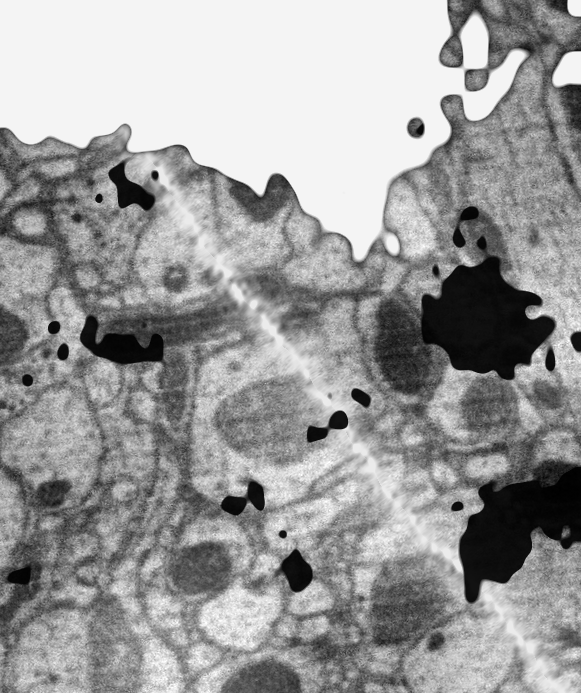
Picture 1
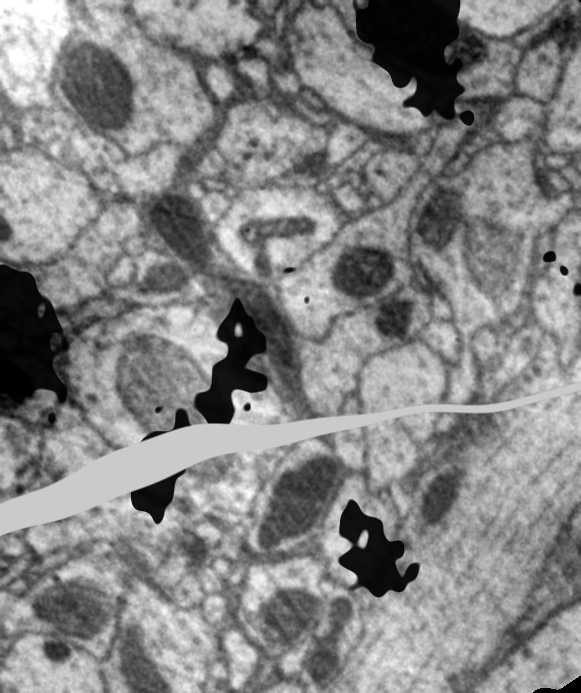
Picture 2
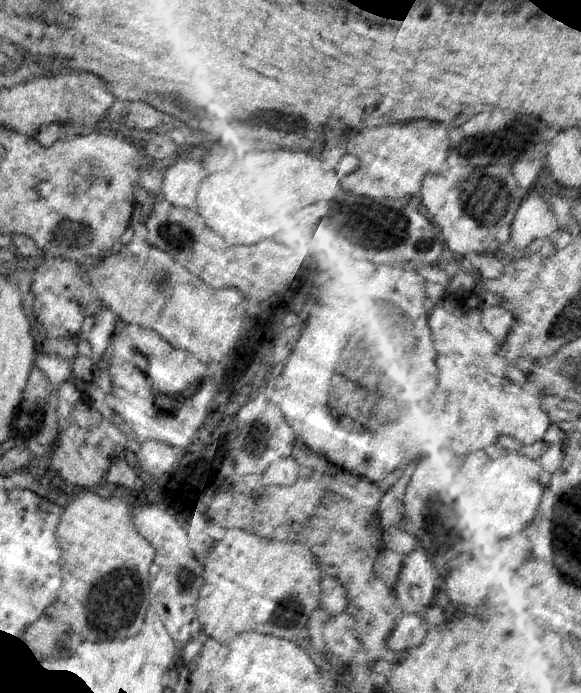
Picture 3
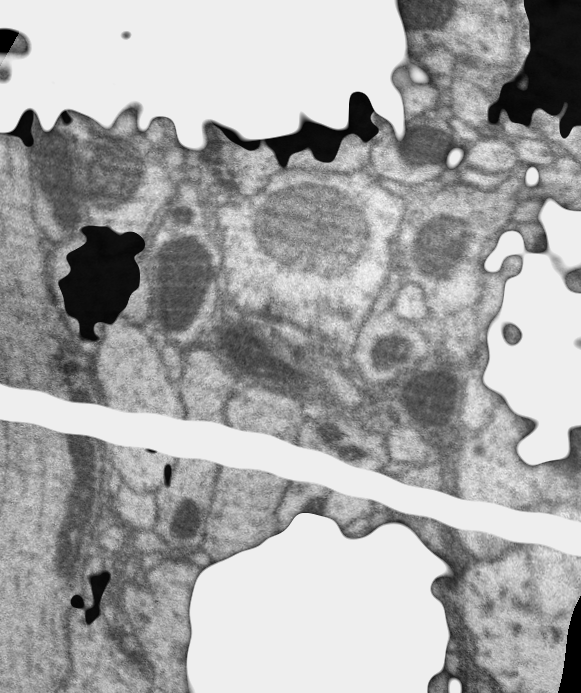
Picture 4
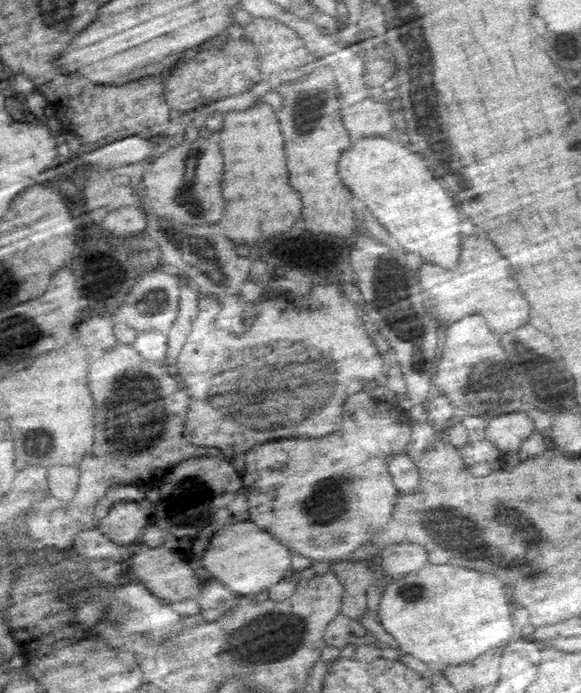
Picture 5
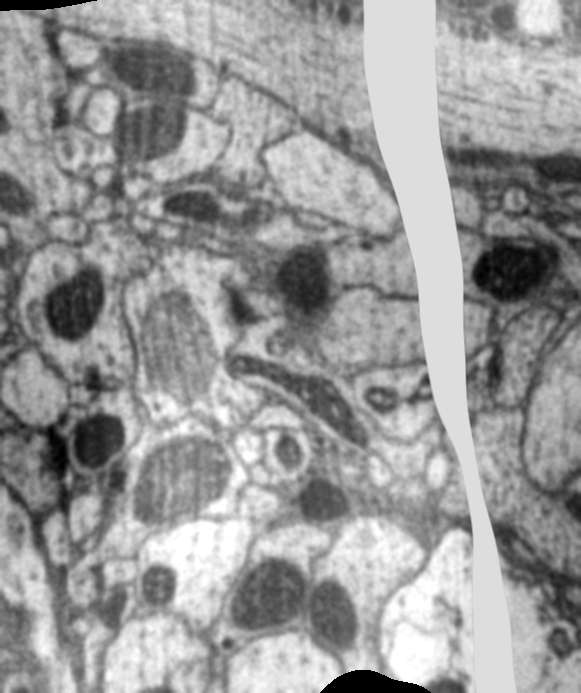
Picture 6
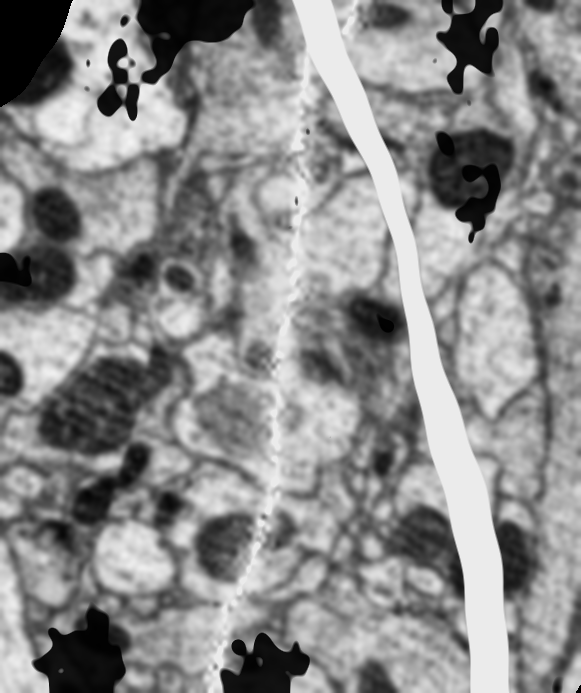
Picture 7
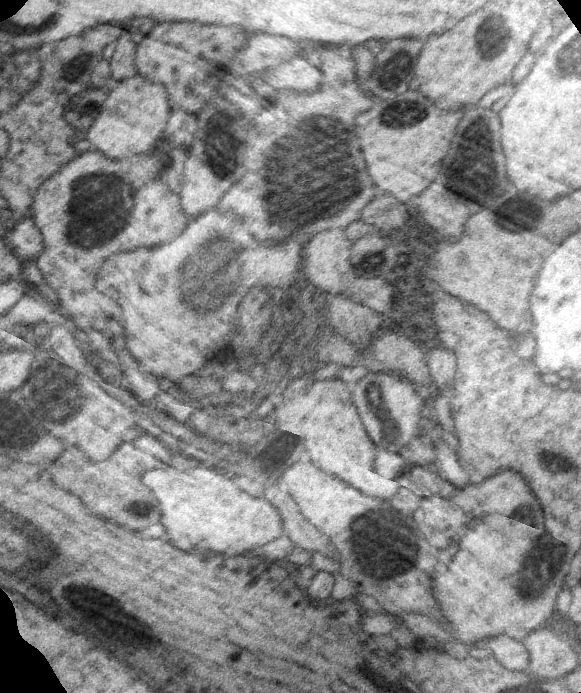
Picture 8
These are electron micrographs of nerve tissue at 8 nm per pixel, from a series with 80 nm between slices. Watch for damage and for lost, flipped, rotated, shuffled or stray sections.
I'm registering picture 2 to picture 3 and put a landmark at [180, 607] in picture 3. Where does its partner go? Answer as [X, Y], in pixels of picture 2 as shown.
[46, 135]

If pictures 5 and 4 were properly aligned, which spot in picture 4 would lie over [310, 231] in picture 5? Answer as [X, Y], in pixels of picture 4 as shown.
[226, 374]

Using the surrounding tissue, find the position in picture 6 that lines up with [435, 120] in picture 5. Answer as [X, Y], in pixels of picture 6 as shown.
[458, 149]

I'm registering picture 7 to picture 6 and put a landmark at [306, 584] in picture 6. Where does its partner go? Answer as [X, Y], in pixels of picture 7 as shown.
[61, 250]

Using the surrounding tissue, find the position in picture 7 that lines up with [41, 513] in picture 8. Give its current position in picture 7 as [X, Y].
[576, 498]

